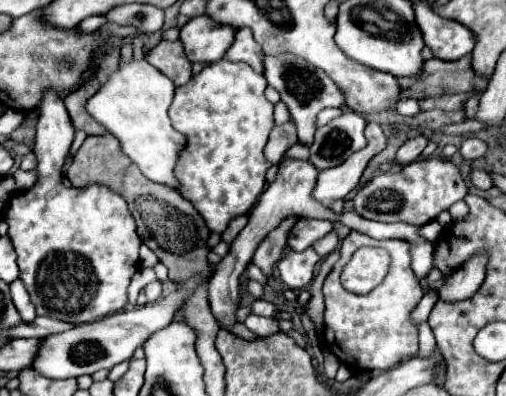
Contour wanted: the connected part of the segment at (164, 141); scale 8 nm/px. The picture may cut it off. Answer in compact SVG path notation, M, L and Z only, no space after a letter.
M134 59L126 65L120 63L118 71L110 75L102 91L88 99L86 109L98 123L102 123L114 137L118 137L122 151L140 167L148 179L178 189L180 183L174 175L174 167L178 163L180 151L186 147L186 135L178 133L168 117L174 91L176 85L156 67L152 67L146 59Z

